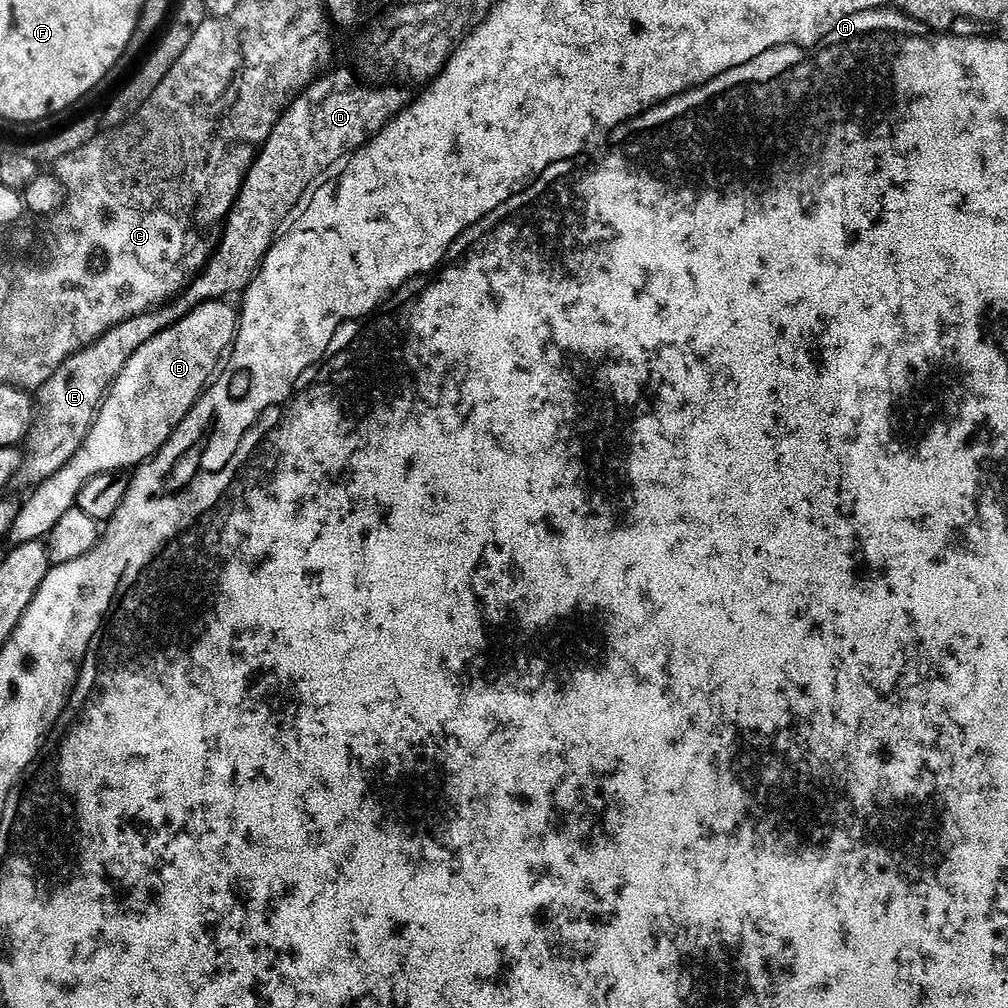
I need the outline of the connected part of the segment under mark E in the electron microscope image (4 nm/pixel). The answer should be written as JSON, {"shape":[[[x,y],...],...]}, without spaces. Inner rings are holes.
{"shape":[[[164,306],[159,310],[144,312],[114,326],[106,334],[102,334],[102,338],[95,340],[89,348],[66,358],[66,362],[62,362],[56,374],[38,389],[39,396],[41,395],[43,402],[48,405],[41,412],[39,409],[35,413],[32,429],[28,431],[28,452],[26,448],[26,455],[18,473],[19,483],[39,486],[44,480],[58,474],[58,470],[62,470],[62,466],[66,466],[70,458],[78,454],[85,438],[90,434],[96,416],[100,413],[108,391],[112,389],[118,374],[122,374],[128,359],[135,354],[138,346],[142,346],[180,319],[181,309],[172,307],[176,306]]]}

